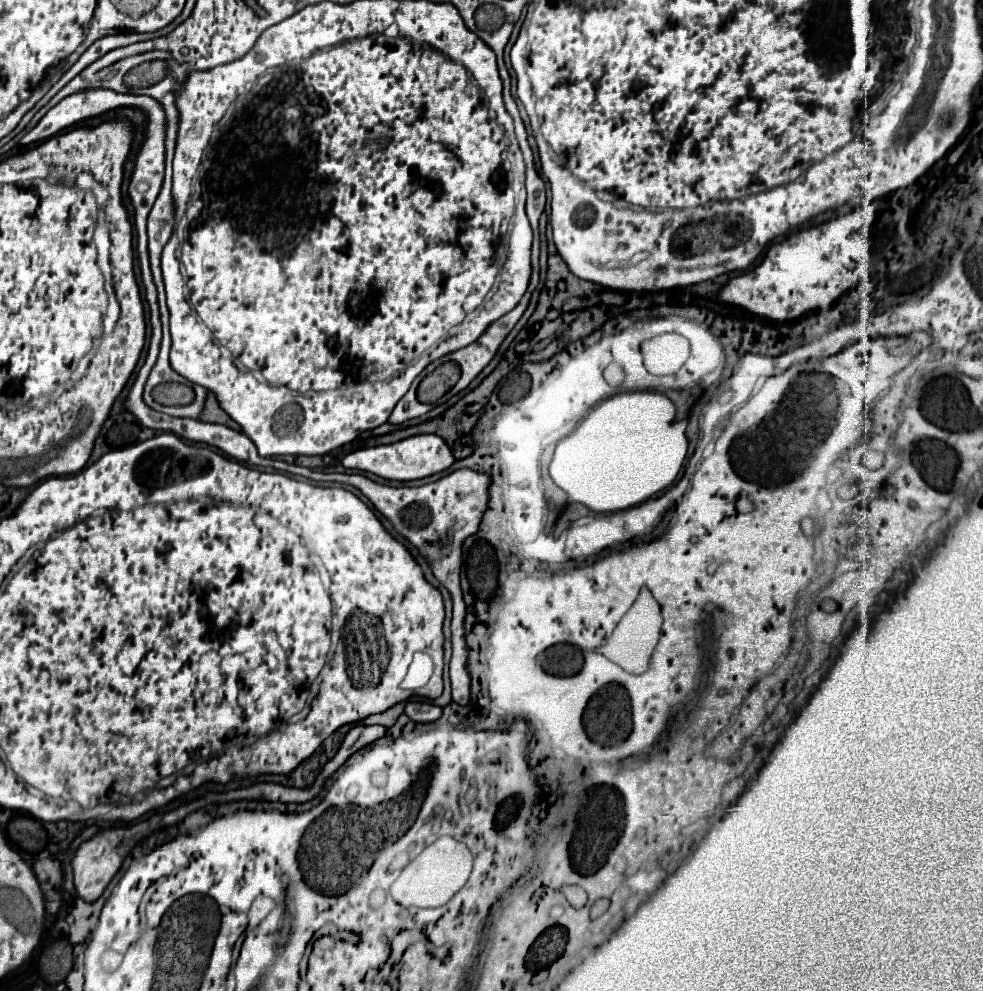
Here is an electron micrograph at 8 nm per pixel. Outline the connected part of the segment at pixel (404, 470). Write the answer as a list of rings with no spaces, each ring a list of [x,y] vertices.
[[[419,434],[419,436],[399,440],[395,444],[361,448],[361,450],[355,450],[343,458],[345,468],[371,472],[371,474],[377,474],[385,480],[397,480],[397,482],[419,480],[419,478],[427,478],[427,476],[445,472],[453,462],[455,462],[455,458],[453,458],[449,446],[435,434]]]

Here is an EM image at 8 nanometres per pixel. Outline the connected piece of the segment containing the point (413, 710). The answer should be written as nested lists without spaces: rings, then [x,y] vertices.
[[[405,702],[404,713],[413,722],[435,722],[441,716],[441,707],[429,702]]]

